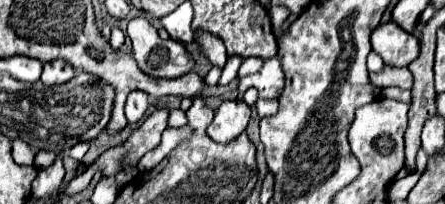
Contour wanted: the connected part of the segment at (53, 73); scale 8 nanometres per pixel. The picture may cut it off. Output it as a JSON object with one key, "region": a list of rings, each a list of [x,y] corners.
{"region":[[[55,59],[55,61],[49,61],[43,65],[43,75],[41,75],[41,81],[45,85],[61,85],[69,79],[75,77],[75,69],[73,65],[69,65],[67,61],[63,59]]]}

